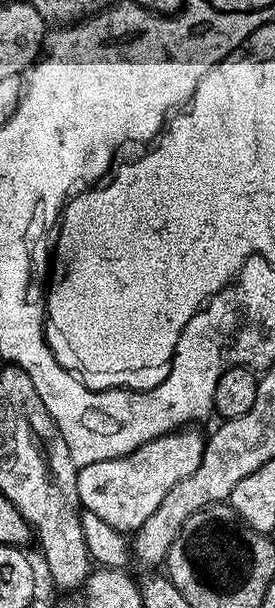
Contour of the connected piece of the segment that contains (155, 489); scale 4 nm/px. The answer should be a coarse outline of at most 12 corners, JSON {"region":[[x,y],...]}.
{"region":[[199,427],[78,469],[81,509],[136,529],[190,478]]}

